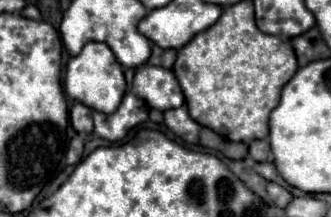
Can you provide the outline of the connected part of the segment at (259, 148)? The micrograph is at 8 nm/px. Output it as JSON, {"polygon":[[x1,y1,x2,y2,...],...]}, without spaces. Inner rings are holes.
{"polygon":[[266,139,262,141,252,141,250,143,250,155,254,161,262,163,262,161,268,161,270,159,270,143]]}

